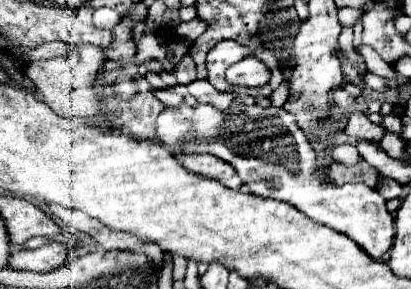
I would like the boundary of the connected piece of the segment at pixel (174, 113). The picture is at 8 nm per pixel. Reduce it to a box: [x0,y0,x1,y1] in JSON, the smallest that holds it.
[156,103,394,259]

